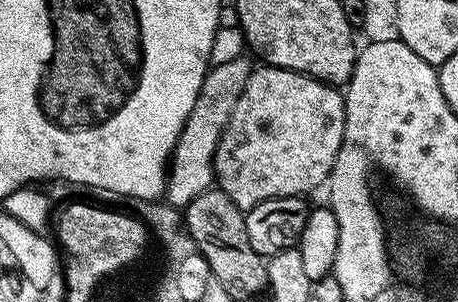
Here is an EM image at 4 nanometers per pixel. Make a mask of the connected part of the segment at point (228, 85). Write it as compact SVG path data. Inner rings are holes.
M243 54L227 63L209 67L206 77L203 78L198 98L175 142L168 165L168 177L165 179L165 201L176 209L185 209L194 198L213 185L213 157L217 152L217 144L220 143L221 134L228 126L238 98L242 96L242 90L246 88L246 82L254 69L253 61L251 63L248 58Z

